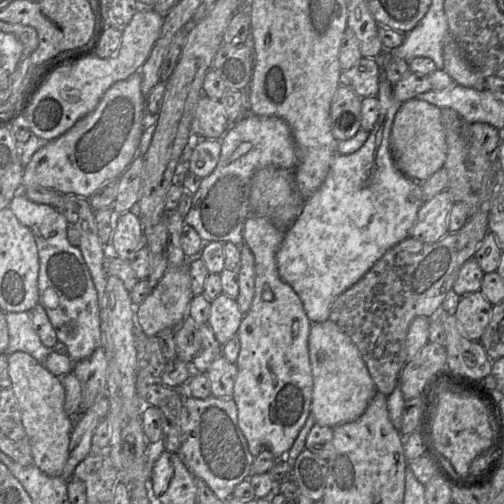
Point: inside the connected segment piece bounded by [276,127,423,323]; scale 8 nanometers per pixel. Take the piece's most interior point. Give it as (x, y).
(365, 206)

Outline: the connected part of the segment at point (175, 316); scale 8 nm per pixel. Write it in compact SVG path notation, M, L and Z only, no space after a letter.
M189 265L169 267L162 279L142 303L135 307L138 328L147 337L156 336L166 328L175 329L188 315L188 306L193 298Z

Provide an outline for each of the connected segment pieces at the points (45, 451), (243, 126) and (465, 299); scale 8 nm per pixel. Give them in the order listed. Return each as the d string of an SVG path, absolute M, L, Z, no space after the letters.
M25 352L7 356L8 374L17 400L24 430L28 436L33 463L51 477L61 476L68 458L74 419L64 409L65 390L61 378L53 375Z
M248 114L220 139L219 161L211 174L201 180L192 196L184 223L192 226L203 242L244 243L245 220L251 215L250 188L254 174L265 167L292 169L297 165L297 149L288 124L278 117Z
M480 290L460 297L455 317L468 339L480 340L490 320L492 306Z

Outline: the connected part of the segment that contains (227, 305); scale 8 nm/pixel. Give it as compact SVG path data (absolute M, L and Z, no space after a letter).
M223 292L211 300L208 325L221 345L237 334L243 316L236 299Z

